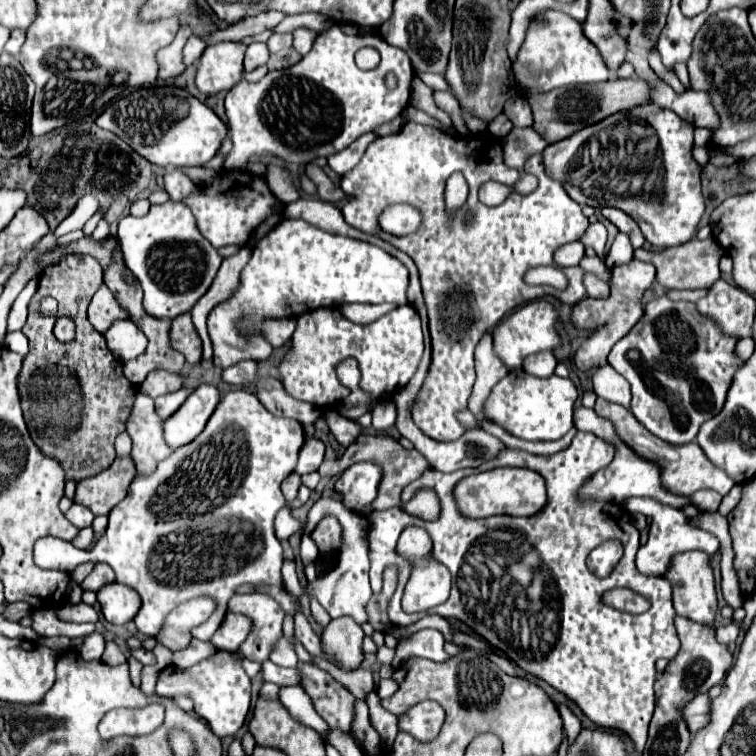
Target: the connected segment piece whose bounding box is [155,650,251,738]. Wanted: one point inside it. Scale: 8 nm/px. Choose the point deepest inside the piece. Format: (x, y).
(221, 691)

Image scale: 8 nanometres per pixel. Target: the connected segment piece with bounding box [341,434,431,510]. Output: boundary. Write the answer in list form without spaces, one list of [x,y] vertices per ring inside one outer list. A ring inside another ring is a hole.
[[[361,434],[351,446],[347,446],[347,450],[345,450],[343,458],[341,458],[341,470],[349,468],[351,464],[361,462],[361,460],[373,460],[373,462],[381,464],[383,470],[385,470],[381,486],[379,486],[379,496],[373,502],[373,510],[385,510],[385,508],[397,506],[401,502],[401,490],[407,484],[411,484],[413,480],[417,480],[421,472],[431,470],[429,460],[419,450],[405,450],[397,440],[393,440],[389,436],[367,436],[367,434]]]

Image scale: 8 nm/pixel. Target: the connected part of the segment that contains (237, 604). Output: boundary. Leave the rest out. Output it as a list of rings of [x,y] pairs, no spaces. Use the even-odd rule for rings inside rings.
[[[237,594],[229,602],[229,610],[247,616],[253,622],[251,634],[241,644],[239,652],[255,662],[267,660],[273,644],[281,638],[281,624],[285,618],[281,606],[265,594]]]

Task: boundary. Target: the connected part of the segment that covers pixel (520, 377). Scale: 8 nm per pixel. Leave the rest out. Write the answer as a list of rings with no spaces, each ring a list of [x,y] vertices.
[[[511,370],[485,402],[485,414],[509,434],[523,440],[557,440],[573,428],[573,404],[577,388],[569,378],[535,378],[527,372]]]

